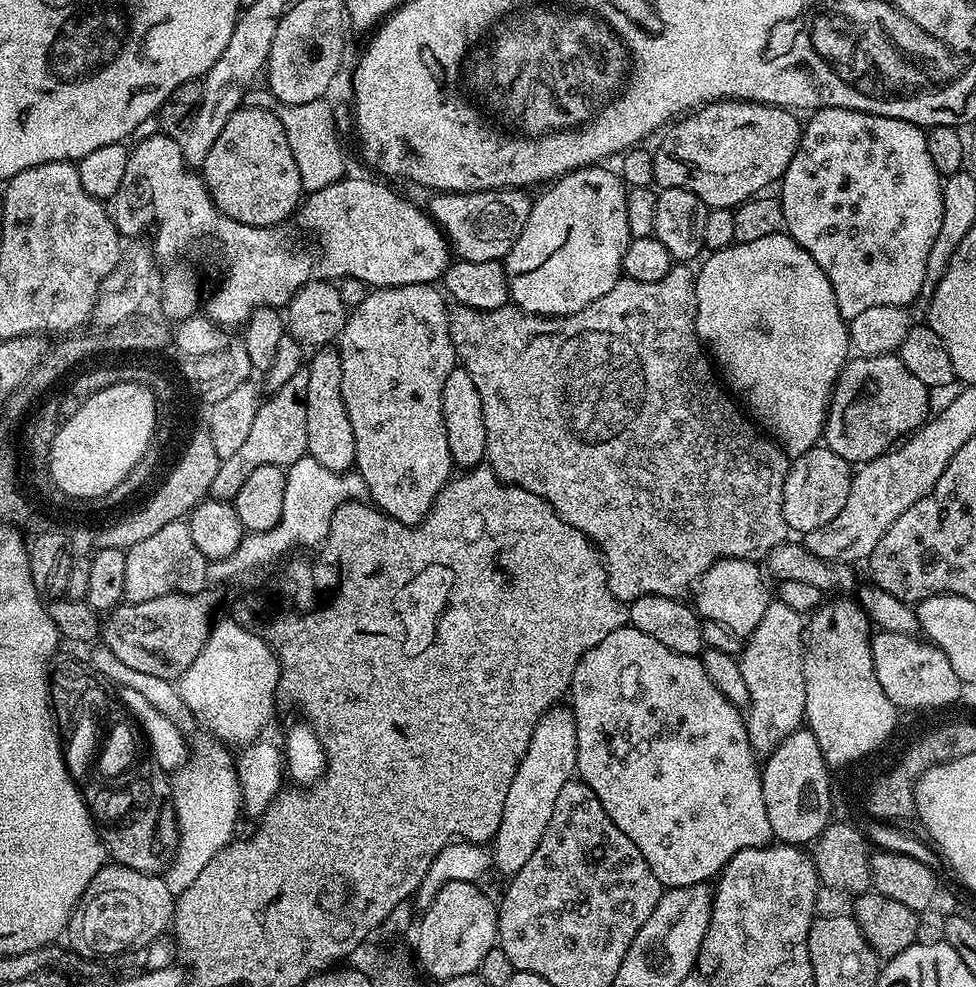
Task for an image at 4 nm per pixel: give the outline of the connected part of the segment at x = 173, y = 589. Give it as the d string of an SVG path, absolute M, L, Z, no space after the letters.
M184 520L170 522L170 526L162 526L151 538L138 542L138 546L126 551L126 590L124 600L140 603L146 599L159 598L166 594L194 595L209 587L210 561L204 557L202 550L194 546L194 538L190 538L190 530Z

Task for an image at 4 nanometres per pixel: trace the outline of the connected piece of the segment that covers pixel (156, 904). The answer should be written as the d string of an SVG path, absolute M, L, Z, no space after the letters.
M115 862L105 863L98 874L90 878L90 886L86 886L68 920L67 947L85 961L120 956L136 943L148 944L163 932L167 933L173 907L174 898L170 890L166 890L163 875L130 870Z

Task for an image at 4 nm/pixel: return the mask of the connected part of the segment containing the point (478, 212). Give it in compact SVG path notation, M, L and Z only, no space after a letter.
M501 186L493 192L441 192L433 195L433 200L426 204L426 211L459 259L503 261L514 242L518 242L518 234L522 234L526 218L530 218L534 200L524 192L527 191L520 186Z

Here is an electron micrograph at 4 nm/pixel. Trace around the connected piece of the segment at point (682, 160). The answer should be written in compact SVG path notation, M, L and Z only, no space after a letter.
M745 98L743 100L716 100L711 104L701 106L691 114L685 115L683 118L677 119L675 123L667 129L668 132L660 140L660 145L654 148L652 157L654 158L654 181L660 188L681 188L682 190L690 190L700 201L708 205L709 209L726 208L735 209L744 203L745 200L752 199L753 196L759 196L765 190L777 183L783 177L785 170L790 166L790 162L794 158L794 154L800 145L800 133L802 131L802 120L795 116L795 111L789 110L784 106L774 104L757 104L755 99Z

